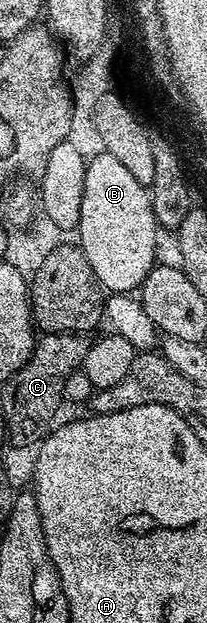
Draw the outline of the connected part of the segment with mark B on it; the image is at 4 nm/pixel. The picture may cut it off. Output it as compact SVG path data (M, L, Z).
M100 151L99 156L91 156L85 170L85 198L81 198L81 218L77 229L77 243L83 249L85 258L93 270L96 280L108 293L134 293L142 289L143 280L157 263L155 257L155 232L157 225L150 191L113 154Z

